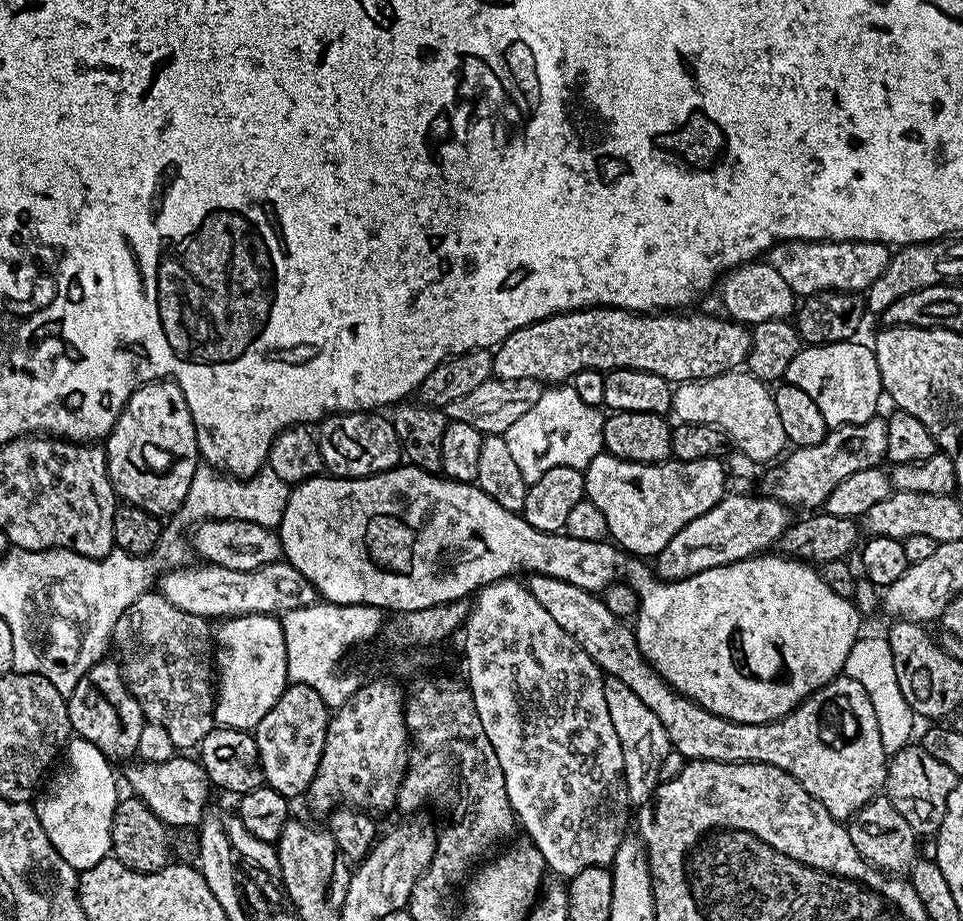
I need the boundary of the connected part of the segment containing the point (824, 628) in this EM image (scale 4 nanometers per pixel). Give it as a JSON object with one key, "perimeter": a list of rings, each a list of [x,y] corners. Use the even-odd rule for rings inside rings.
{"perimeter":[[[397,466],[388,472],[379,472],[376,476],[355,478],[341,478],[331,474],[311,476],[289,491],[286,514],[282,514],[278,535],[283,559],[292,564],[294,570],[298,570],[298,574],[302,574],[302,578],[309,580],[325,601],[334,604],[369,604],[392,614],[426,610],[430,606],[449,604],[455,600],[471,597],[488,584],[494,583],[495,580],[503,580],[513,574],[520,574],[516,572],[537,576],[572,574],[568,572],[576,572],[579,568],[584,572],[601,572],[604,576],[612,576],[617,572],[620,575],[617,577],[623,578],[631,584],[640,597],[638,615],[634,620],[634,631],[640,653],[651,664],[652,669],[660,673],[660,677],[670,687],[675,688],[680,695],[687,696],[689,700],[700,704],[706,710],[739,724],[769,724],[771,720],[781,720],[787,716],[807,696],[814,694],[819,688],[826,686],[844,672],[846,658],[850,654],[854,642],[861,635],[862,617],[857,612],[853,601],[838,598],[838,594],[825,582],[823,575],[813,565],[803,560],[789,558],[783,554],[775,554],[776,556],[757,554],[751,559],[722,565],[720,568],[708,569],[705,572],[696,573],[692,577],[686,577],[684,580],[661,582],[654,578],[649,569],[649,573],[644,569],[645,561],[643,559],[625,554],[615,543],[608,540],[582,542],[582,538],[570,538],[567,534],[534,530],[534,526],[530,526],[530,522],[526,522],[523,515],[498,506],[498,502],[494,502],[494,498],[490,498],[490,494],[486,494],[475,483],[460,484],[457,480],[441,478],[439,475],[423,472],[422,469],[411,466]]]}

